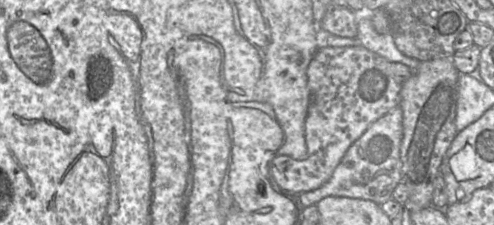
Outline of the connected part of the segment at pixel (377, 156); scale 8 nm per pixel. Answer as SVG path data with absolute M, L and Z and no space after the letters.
M397 106L373 122L347 149L327 182L312 191L299 194L302 207L316 205L329 196L370 200L379 205L392 199L393 190L401 182L402 118L402 109Z

